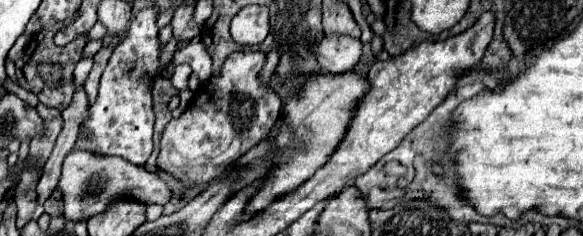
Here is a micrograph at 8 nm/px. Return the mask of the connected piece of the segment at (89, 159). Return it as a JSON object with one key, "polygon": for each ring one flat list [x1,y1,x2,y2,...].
{"polygon":[[72,150,64,160,64,180,60,180,60,192,64,200,64,218,66,220,88,220,106,210,112,200,132,198,142,204,166,204,170,200,170,190,158,174,148,172,144,166,128,164,118,156,100,158,90,152]]}

